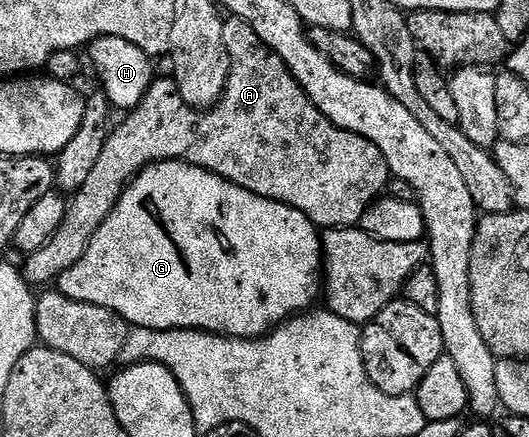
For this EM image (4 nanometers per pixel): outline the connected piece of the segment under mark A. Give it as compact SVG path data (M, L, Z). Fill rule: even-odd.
M226 17L223 24L223 44L227 44L229 79L225 94L216 106L203 111L188 106L181 99L172 77L157 76L138 106L128 111L118 126L116 123L110 129L107 144L103 144L103 152L99 155L95 168L91 168L91 173L87 175L87 184L83 184L83 188L76 190L66 201L59 232L55 232L55 236L51 236L49 243L39 248L39 252L31 252L24 259L23 273L30 286L52 287L63 276L63 272L75 268L75 264L83 260L83 252L87 252L103 220L111 216L121 193L140 170L153 162L186 162L198 166L207 172L223 176L223 180L255 196L270 198L303 212L303 216L307 216L307 220L311 220L314 226L325 230L339 230L342 226L356 227L367 208L386 193L391 175L383 152L379 152L379 148L375 148L371 140L331 124L331 120L323 116L319 108L308 99L307 93L288 70L287 64L267 44L263 44L252 26L242 19Z

